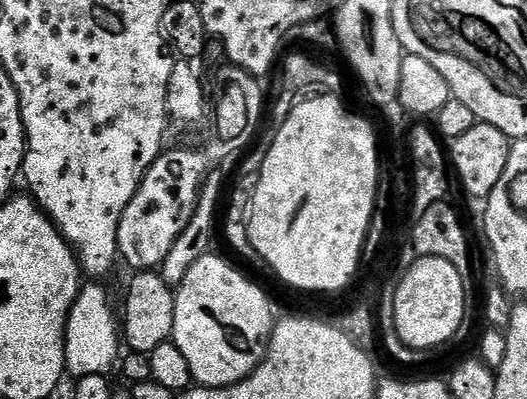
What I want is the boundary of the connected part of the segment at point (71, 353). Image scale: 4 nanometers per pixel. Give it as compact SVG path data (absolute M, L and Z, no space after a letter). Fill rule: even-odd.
M88 283L83 286L74 303L72 310L68 312L66 323L66 370L73 373L73 378L79 379L86 375L107 374L108 368L121 356L122 333L118 328L118 313L112 310L108 302L108 293L103 289L103 284Z

